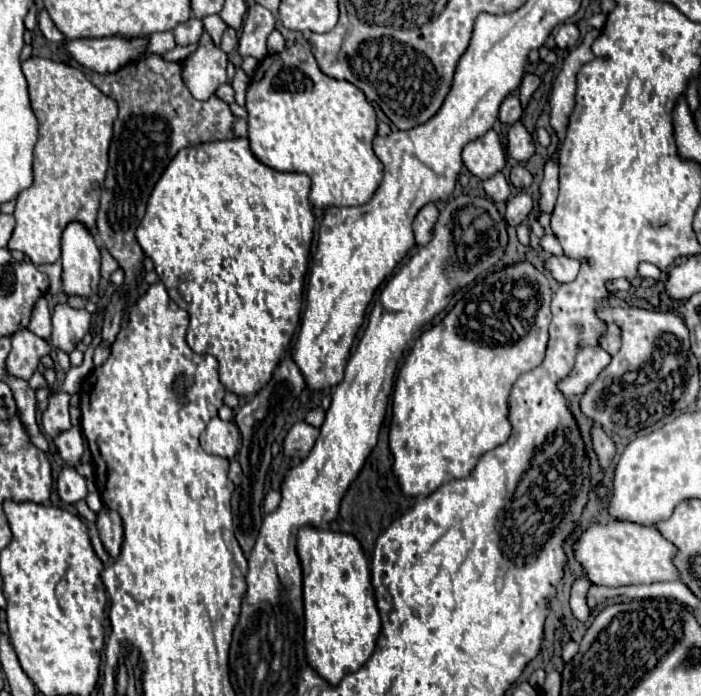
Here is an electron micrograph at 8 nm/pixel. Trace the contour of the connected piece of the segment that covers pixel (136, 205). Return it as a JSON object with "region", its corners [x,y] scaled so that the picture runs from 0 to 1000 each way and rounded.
{"region":[[[211,78],[200,89],[174,95],[168,103],[131,106],[134,124],[168,147],[168,170],[163,175],[163,195],[157,204],[157,233],[151,244],[151,261],[143,284],[137,328],[146,353],[163,368],[163,374],[177,385],[180,405],[171,414],[171,425],[163,425],[143,480],[143,494],[157,500],[171,474],[174,445],[180,440],[177,420],[194,411],[194,397],[203,385],[205,362],[194,348],[194,328],[205,310],[208,287],[243,236],[254,216],[268,210],[282,210],[300,201],[331,198],[334,172],[328,152],[302,135],[297,144],[277,144],[262,118],[262,92],[240,89],[228,78]]]}

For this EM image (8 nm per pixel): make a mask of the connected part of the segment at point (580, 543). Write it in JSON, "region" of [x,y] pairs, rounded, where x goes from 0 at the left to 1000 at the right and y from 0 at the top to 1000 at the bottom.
{"region":[[[867,747],[864,753],[842,753],[819,782],[819,802],[833,816],[836,830],[845,839],[859,842],[893,842],[893,839],[927,839],[939,833],[967,833],[967,822],[959,810],[964,787],[947,776],[933,756],[916,756],[893,747]]]}

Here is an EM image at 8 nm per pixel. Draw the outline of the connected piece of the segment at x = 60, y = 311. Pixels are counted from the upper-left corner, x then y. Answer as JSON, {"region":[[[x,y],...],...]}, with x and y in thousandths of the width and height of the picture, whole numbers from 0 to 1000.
{"region":[[[83,434],[74,448],[74,494],[91,506],[103,506],[128,471],[128,451]]]}

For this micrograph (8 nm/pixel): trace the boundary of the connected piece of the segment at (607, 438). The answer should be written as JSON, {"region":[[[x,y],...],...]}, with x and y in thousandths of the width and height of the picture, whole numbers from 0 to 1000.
{"region":[[[850,609],[845,612],[842,626],[845,626],[845,644],[847,644],[850,655],[853,655],[853,664],[856,664],[859,675],[870,672],[873,658],[879,655],[879,638],[876,638],[873,626],[864,624],[864,618],[859,612],[850,612]]]}

